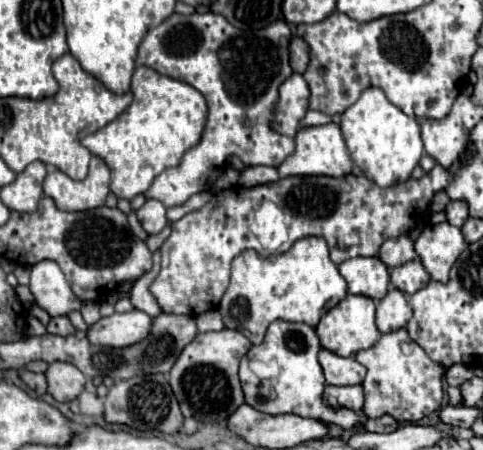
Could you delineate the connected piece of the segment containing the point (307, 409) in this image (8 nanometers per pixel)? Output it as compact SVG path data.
M275 320L267 330L265 340L259 346L253 346L241 358L239 378L241 378L247 404L265 414L287 414L289 412L289 414L297 414L303 418L315 418L321 422L337 424L345 430L351 430L357 424L361 424L363 420L359 418L359 414L349 412L347 408L333 410L323 402L325 376L323 376L321 364L317 362L319 350L321 350L321 342L313 326Z

